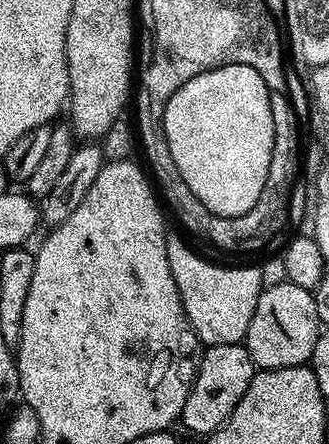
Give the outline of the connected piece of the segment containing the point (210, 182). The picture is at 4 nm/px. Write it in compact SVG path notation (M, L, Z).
M218 65L216 69L204 69L194 74L180 84L178 91L171 94L167 104L163 107L163 130L165 139L169 143L169 155L173 155L173 163L177 163L177 171L181 171L181 179L185 179L185 184L189 186L189 191L222 217L240 217L245 215L245 211L253 211L253 203L261 199L261 191L265 191L265 179L269 175L269 163L273 155L273 143L275 142L275 132L273 131L273 111L271 110L272 92L268 89L265 80L257 73L253 67L247 65Z

